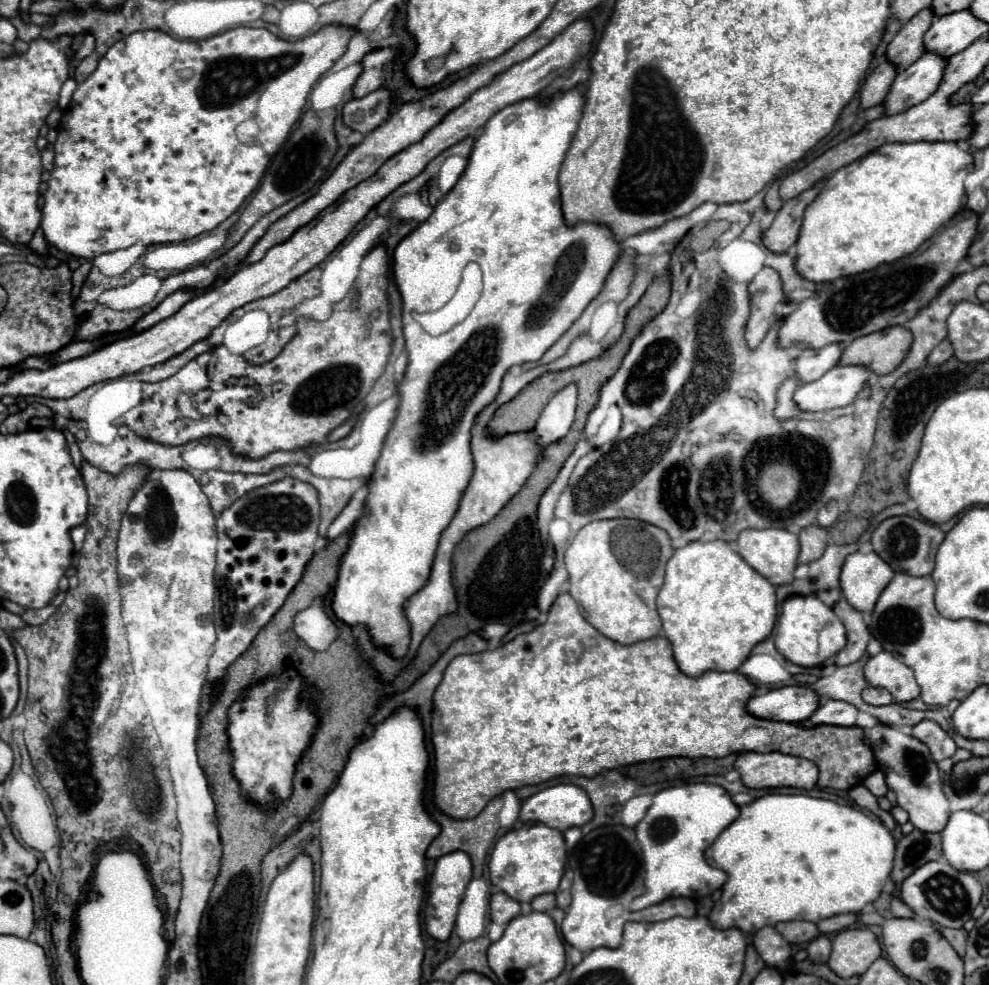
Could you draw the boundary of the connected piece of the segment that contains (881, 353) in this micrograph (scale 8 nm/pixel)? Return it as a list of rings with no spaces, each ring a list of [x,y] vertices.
[[[902,326],[860,336],[844,348],[840,364],[862,364],[876,374],[888,374],[900,366],[912,346],[912,332]]]

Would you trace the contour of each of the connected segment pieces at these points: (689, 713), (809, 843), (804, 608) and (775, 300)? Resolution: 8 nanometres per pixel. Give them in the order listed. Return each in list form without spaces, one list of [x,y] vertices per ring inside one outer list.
[[[564,592],[560,594],[548,612],[548,620],[542,626],[536,626],[528,634],[520,634],[514,640],[502,644],[496,650],[484,650],[478,654],[464,654],[456,656],[444,670],[444,678],[438,684],[434,692],[434,710],[432,710],[432,746],[434,746],[434,804],[440,812],[444,812],[450,818],[464,820],[464,818],[476,818],[484,806],[498,794],[506,790],[516,790],[522,786],[530,784],[540,784],[546,782],[554,776],[586,776],[592,778],[600,774],[602,770],[612,770],[628,764],[638,764],[644,760],[658,760],[658,758],[670,758],[670,756],[686,756],[686,758],[700,758],[700,756],[710,756],[710,758],[724,758],[734,752],[782,752],[782,754],[792,754],[800,758],[812,760],[820,768],[820,778],[818,778],[818,788],[834,788],[834,790],[848,790],[856,784],[860,784],[872,770],[878,768],[878,762],[872,756],[870,746],[864,742],[864,732],[858,726],[842,728],[842,726],[816,726],[816,728],[802,728],[798,724],[786,724],[786,722],[772,722],[772,720],[762,720],[744,710],[744,704],[748,698],[754,694],[754,686],[750,680],[744,680],[740,672],[704,672],[698,678],[692,678],[684,674],[672,654],[672,644],[668,638],[656,636],[650,640],[642,640],[630,646],[612,642],[610,638],[600,634],[598,642],[598,630],[586,622],[586,618],[580,614],[574,598]]]
[[[764,794],[740,806],[740,816],[704,852],[710,866],[728,874],[722,898],[714,904],[708,920],[718,930],[738,928],[746,936],[754,936],[760,928],[778,922],[808,920],[816,924],[836,914],[860,912],[866,904],[878,900],[892,872],[894,850],[896,842],[884,824],[856,808],[806,794]]]
[[[814,594],[810,596],[790,596],[782,604],[782,614],[776,624],[776,648],[778,652],[798,666],[820,666],[824,660],[838,654],[846,644],[844,624],[836,618],[832,608],[828,608]]]
[[[762,268],[748,288],[752,294],[752,314],[746,324],[746,340],[750,348],[756,348],[772,326],[774,308],[786,302],[786,294],[780,274],[774,268]]]

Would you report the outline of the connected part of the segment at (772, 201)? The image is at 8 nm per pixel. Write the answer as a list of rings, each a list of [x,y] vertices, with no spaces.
[[[778,180],[776,182],[772,182],[772,186],[768,188],[768,192],[766,192],[766,198],[764,198],[764,202],[766,202],[766,206],[768,206],[768,210],[780,210],[782,208],[782,198],[780,198],[780,194],[778,194]]]

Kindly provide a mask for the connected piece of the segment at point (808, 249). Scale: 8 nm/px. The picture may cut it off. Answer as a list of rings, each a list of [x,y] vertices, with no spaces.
[[[944,140],[884,144],[868,156],[840,168],[806,208],[796,242],[798,272],[812,282],[830,282],[912,254],[960,212],[964,178],[972,170],[972,152],[962,148],[960,142]]]

